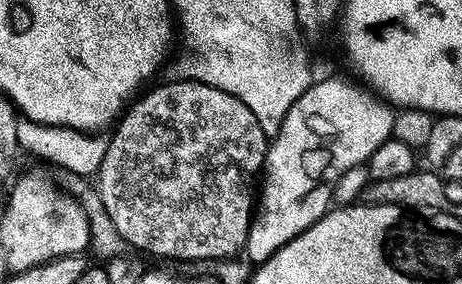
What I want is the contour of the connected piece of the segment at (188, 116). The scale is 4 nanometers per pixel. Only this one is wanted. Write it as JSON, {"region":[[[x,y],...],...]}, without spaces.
{"region":[[[168,80],[165,86],[156,86],[149,94],[143,94],[131,103],[132,111],[128,110],[119,119],[120,127],[110,134],[105,158],[98,173],[98,193],[114,228],[129,247],[137,246],[138,249],[145,250],[148,254],[157,254],[160,258],[181,258],[184,262],[212,262],[215,258],[232,258],[236,253],[240,254],[245,249],[248,230],[252,227],[254,187],[257,185],[258,175],[264,169],[264,158],[268,155],[270,145],[269,135],[264,135],[264,126],[260,123],[261,115],[248,108],[241,98],[235,98],[233,94],[227,94],[217,86],[205,82]]]}

